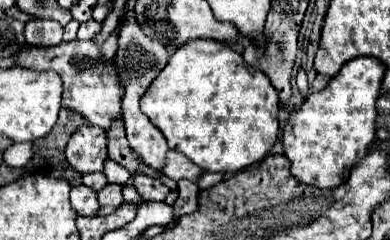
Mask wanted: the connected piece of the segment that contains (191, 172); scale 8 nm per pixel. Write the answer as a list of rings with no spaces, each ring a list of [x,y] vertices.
[[[177,151],[167,153],[167,165],[165,165],[163,173],[173,181],[189,179],[191,183],[197,183],[199,177],[203,175],[201,167],[197,167],[195,163],[189,163],[189,159],[185,159],[185,155],[181,155]]]

